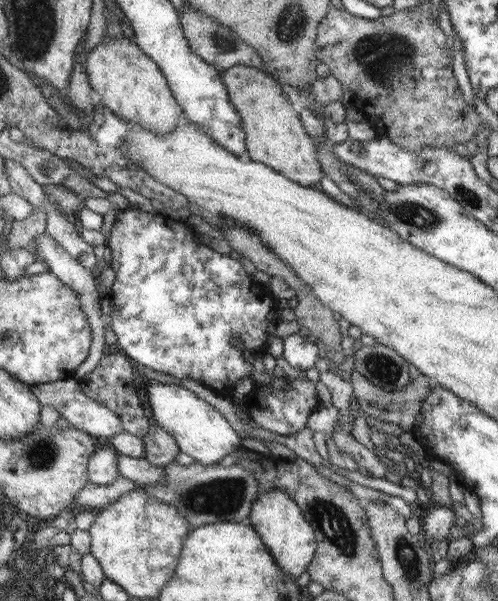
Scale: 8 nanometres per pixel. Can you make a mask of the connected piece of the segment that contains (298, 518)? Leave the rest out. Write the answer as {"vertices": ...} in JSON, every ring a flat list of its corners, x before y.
{"vertices":[[287,491,258,493,258,497,251,503,247,522,259,532,260,539,267,544,268,551,274,556,275,562,286,576,296,580,304,574,306,567,309,567,308,563,311,563,312,558,315,557,318,540,302,508,287,494]]}

